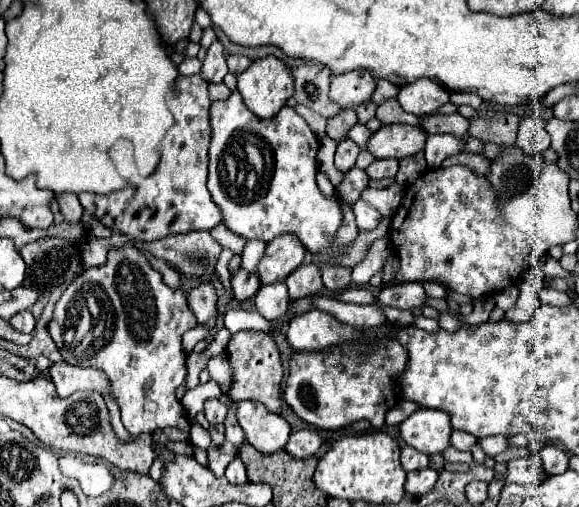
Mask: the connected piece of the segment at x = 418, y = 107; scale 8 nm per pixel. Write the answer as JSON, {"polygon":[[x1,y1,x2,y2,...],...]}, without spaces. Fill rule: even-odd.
{"polygon":[[421,78,415,80,413,84,405,84,405,88,399,90,397,100,405,112,421,116,421,114,437,112,439,106,449,102,449,96,451,96,449,90,443,88,441,84,429,78]]}

